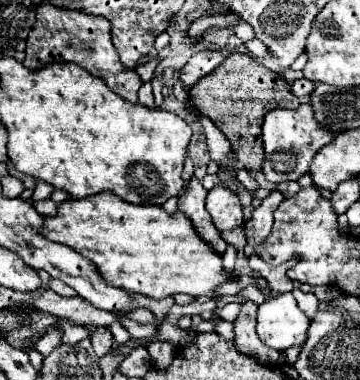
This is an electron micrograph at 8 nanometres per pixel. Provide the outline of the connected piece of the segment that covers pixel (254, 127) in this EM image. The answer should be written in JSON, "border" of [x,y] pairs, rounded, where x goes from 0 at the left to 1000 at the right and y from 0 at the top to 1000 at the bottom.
{"border":[[[639,139],[594,192],[572,197],[528,234],[528,261],[561,303],[583,308],[606,339],[633,355],[661,429],[689,450],[722,450],[733,429],[733,387],[722,366],[733,303],[772,282],[833,282],[828,255],[806,239],[783,197],[739,182],[728,166],[678,139]]]}

